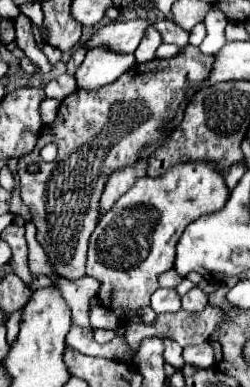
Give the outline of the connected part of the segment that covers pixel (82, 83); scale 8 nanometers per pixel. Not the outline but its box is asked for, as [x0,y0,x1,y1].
[76,45,136,89]

